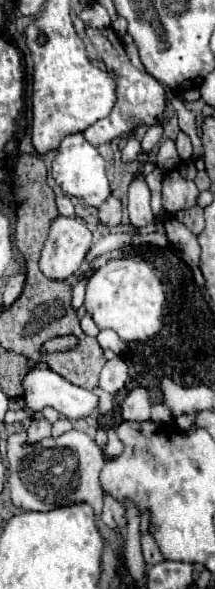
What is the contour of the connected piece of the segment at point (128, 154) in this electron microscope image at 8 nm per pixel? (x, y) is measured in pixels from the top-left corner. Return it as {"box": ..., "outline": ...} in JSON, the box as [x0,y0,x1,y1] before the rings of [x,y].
{"box":[123,139,141,163],"outline":[[[129,139],[127,145],[125,145],[125,149],[123,149],[123,161],[131,163],[139,153],[141,153],[141,141],[137,141],[137,139]]]}

